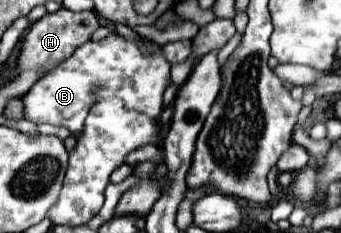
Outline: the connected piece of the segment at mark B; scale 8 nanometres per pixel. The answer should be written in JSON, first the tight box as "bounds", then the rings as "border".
{"bounds":[22,32,170,134],"border":[[[112,32],[104,40],[86,42],[58,68],[40,78],[30,92],[22,96],[24,118],[34,124],[48,122],[54,126],[66,126],[72,134],[80,134],[92,104],[106,96],[120,98],[130,104],[130,108],[156,118],[162,112],[162,94],[168,82],[170,62],[164,58],[160,46],[156,52],[146,54],[140,50],[138,40],[126,40]]]}

